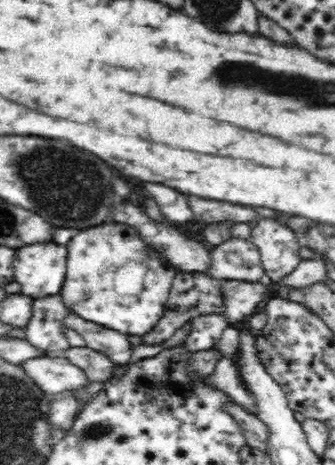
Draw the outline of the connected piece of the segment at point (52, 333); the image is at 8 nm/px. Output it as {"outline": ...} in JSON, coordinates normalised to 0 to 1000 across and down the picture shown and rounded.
{"outline":[[[176,632],[99,645],[99,675],[81,697],[81,731],[146,759],[146,766],[182,761],[209,748],[194,727],[194,684],[206,662],[188,654]]]}

